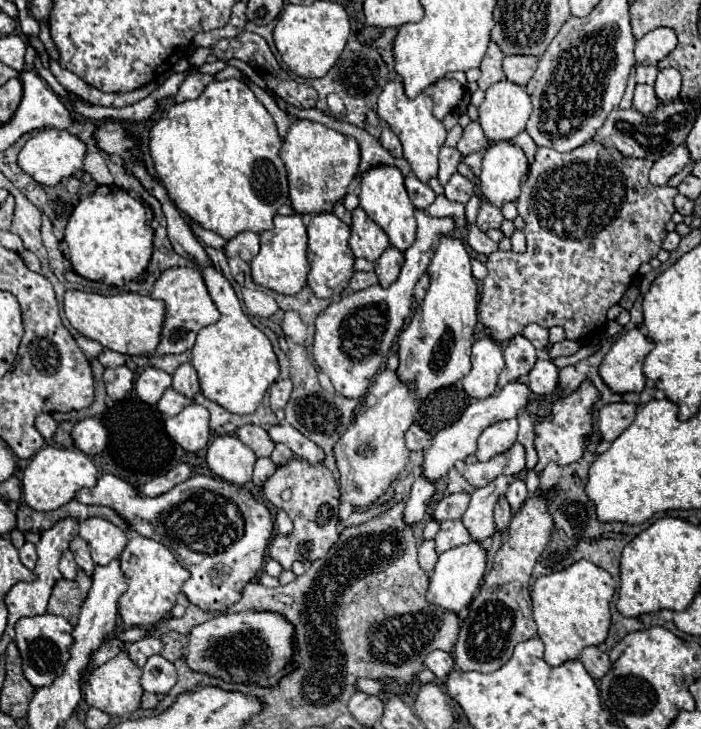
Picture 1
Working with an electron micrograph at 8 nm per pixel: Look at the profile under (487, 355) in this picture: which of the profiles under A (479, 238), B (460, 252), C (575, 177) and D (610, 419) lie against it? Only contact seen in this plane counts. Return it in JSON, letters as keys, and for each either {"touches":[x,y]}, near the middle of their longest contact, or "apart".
{"A":"apart","B":{"touches":[470,360]},"C":{"touches":[494,339]},"D":"apart"}

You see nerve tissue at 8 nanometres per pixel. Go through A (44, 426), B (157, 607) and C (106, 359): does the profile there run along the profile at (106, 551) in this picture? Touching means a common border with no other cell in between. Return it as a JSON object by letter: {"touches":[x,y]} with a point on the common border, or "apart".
{"A":"apart","B":{"touches":[124,547]},"C":"apart"}

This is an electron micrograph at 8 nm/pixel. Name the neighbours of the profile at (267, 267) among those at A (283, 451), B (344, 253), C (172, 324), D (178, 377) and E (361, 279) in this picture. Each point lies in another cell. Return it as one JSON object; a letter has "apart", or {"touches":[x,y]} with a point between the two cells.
{"A":"apart","B":{"touches":[306,255]},"C":"apart","D":"apart","E":"apart"}

